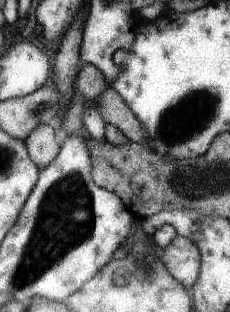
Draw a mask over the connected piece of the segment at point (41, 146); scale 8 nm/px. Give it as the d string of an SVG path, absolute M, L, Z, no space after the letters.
M53 124L36 127L24 141L27 143L32 161L39 167L40 172L43 172L53 162L53 159L58 157L62 147L57 143Z

